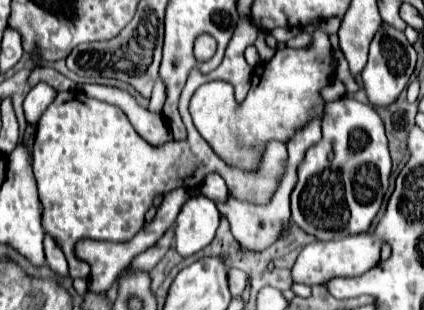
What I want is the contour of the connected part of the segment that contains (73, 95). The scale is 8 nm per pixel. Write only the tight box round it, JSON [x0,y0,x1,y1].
[35,18,287,278]

